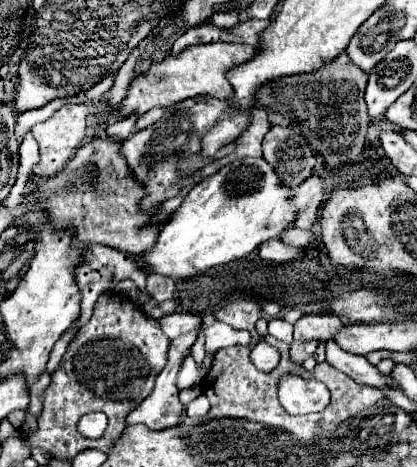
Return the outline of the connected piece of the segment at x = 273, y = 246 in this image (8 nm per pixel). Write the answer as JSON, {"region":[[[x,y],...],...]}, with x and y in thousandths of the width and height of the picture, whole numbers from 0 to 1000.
{"region":[[[655,510],[655,514],[640,514],[640,522],[626,522],[621,527],[621,548],[631,557],[650,557],[650,561],[693,561],[693,557],[707,557],[727,544],[722,531],[698,531],[698,527],[683,527],[674,514]]]}

